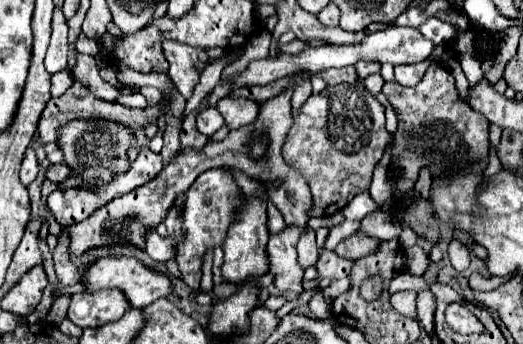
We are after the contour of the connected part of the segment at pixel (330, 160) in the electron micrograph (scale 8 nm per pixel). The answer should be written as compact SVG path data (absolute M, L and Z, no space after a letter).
M338 84L310 96L282 146L284 162L298 170L312 192L312 216L340 212L356 194L370 188L372 170L382 158L390 134L384 126L384 106L358 84Z

